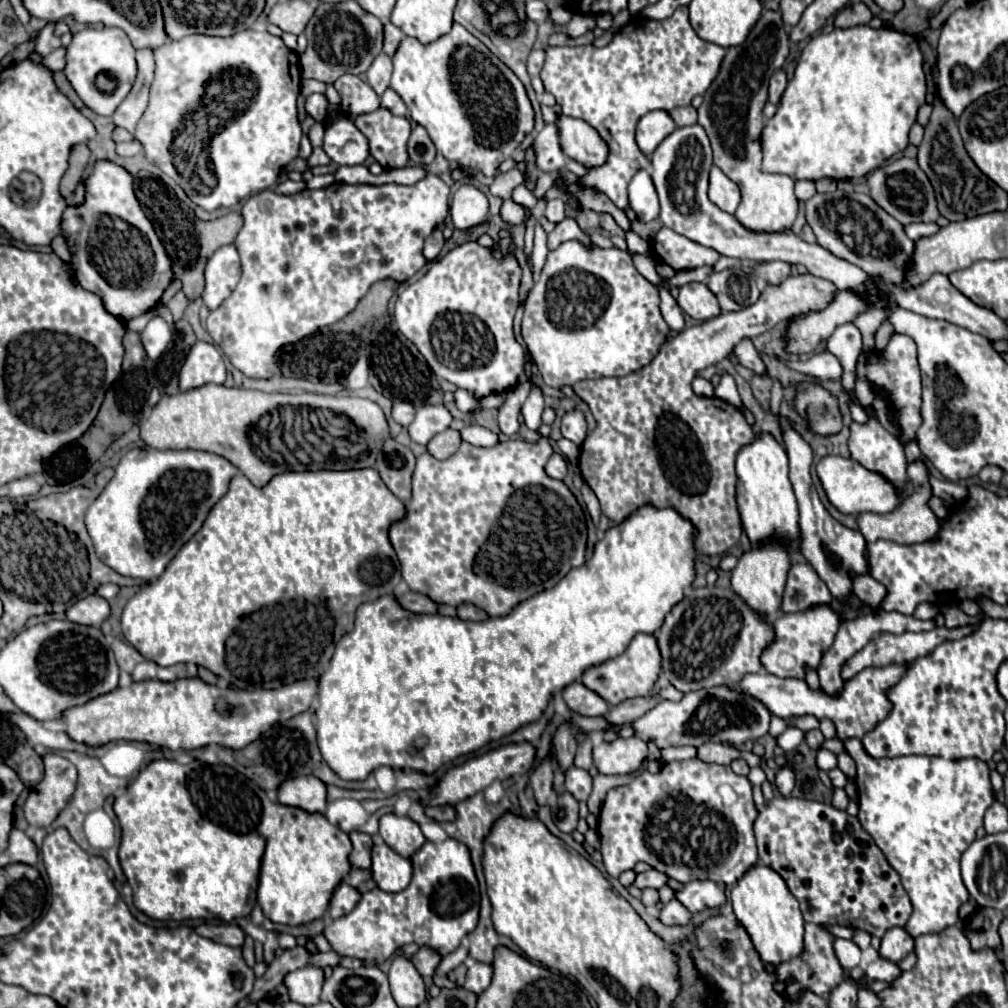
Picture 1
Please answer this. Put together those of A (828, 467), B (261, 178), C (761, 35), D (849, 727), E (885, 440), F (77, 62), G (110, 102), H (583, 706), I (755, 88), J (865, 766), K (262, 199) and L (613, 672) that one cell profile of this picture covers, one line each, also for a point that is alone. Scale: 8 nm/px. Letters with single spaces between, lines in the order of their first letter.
A
B
C I
D
E
F G
H
J
K
L

